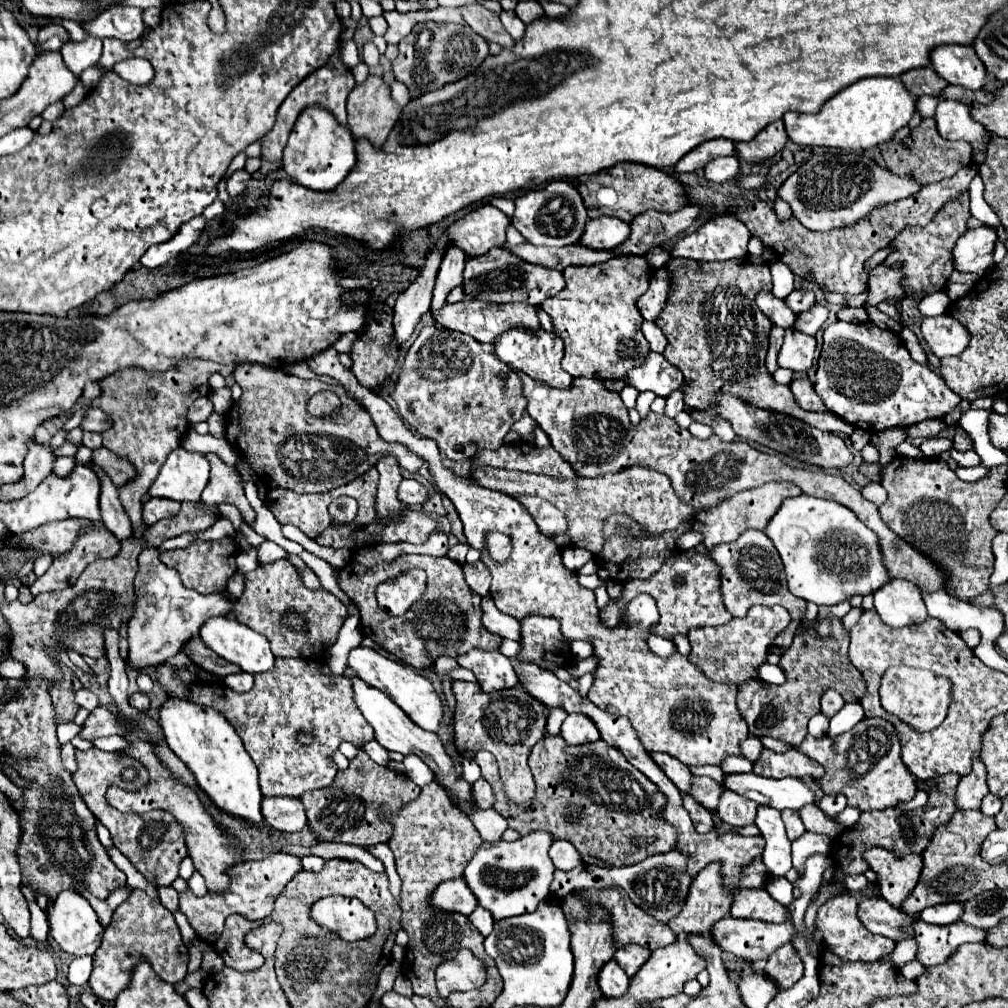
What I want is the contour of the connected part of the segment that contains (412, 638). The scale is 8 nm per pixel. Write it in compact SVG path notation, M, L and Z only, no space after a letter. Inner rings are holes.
M401 555L389 565L373 565L367 569L363 569L361 563L351 561L339 573L339 587L359 607L363 635L373 639L381 649L395 655L405 665L411 665L415 669L425 669L433 665L433 661L441 655L455 657L471 649L499 651L501 637L489 633L481 625L481 607L479 607L481 597L469 589L469 585L463 579L461 565L451 561L449 557ZM405 563L413 563L413 567L425 569L429 587L425 591L425 599L421 599L421 603L415 603L413 611L407 611L405 615L393 619L391 615L385 615L385 611L377 607L377 599L373 591L377 589L377 583L381 583L381 579L389 579L389 575L397 575L397 571L401 571Z

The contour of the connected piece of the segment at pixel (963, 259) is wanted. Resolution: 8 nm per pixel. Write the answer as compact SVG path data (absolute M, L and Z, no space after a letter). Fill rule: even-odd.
M989 227L967 229L953 247L953 269L959 273L985 275L993 267L993 247L997 233Z

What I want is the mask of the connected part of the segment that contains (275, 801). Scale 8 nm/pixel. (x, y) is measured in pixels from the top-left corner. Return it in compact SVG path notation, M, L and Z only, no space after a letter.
M265 797L261 811L265 823L275 831L295 833L307 825L303 803L295 797Z

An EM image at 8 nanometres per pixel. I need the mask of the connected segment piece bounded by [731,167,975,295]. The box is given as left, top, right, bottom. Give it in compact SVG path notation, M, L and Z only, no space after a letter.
M963 167L961 171L957 171L949 179L925 185L913 197L893 201L885 207L871 211L871 215L867 215L865 219L857 221L851 227L841 227L841 229L833 229L833 231L827 231L827 233L809 231L795 217L781 221L775 215L773 205L769 205L767 201L761 201L761 199L755 201L755 203L747 203L743 207L733 209L731 215L741 219L747 225L747 229L751 231L751 235L759 237L763 241L763 245L771 247L779 255L779 259L801 279L819 283L827 291L835 291L835 293L841 293L841 295L857 295L857 293L867 291L867 273L863 269L863 263L875 251L893 243L893 239L905 227L929 223L943 203L947 203L949 199L953 199L953 197L957 197L957 195L961 195L963 191L969 189L969 183L971 183L973 177L975 177L975 171L969 169L969 167Z

